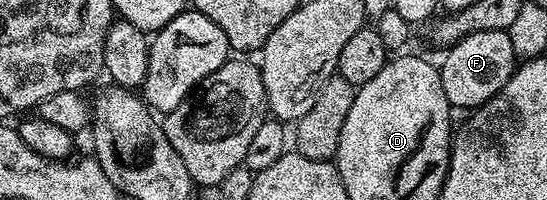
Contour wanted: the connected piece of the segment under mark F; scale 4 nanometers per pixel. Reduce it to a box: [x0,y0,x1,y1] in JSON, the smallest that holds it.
[439,31,518,109]

